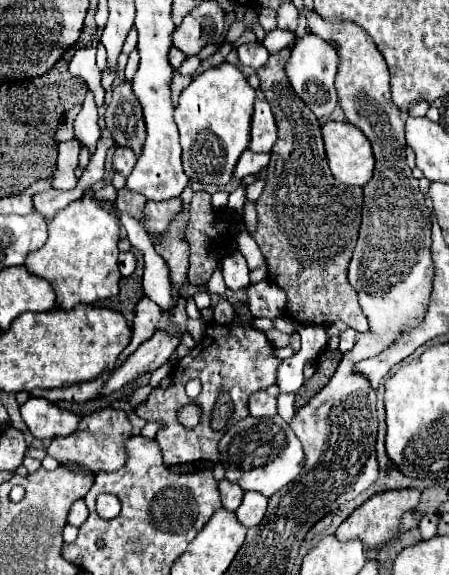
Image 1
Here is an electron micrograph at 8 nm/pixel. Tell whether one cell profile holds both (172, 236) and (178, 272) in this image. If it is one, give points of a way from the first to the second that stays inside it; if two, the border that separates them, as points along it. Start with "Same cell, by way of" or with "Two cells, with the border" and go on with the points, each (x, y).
Same cell, by way of (177, 254)

